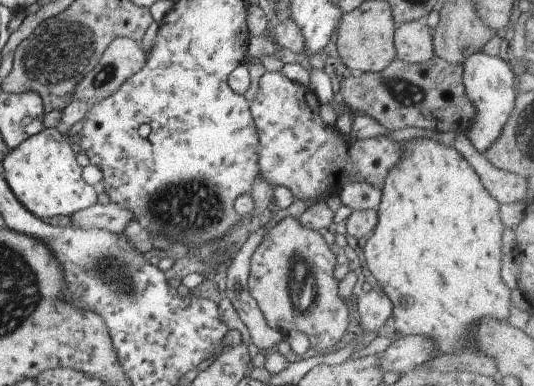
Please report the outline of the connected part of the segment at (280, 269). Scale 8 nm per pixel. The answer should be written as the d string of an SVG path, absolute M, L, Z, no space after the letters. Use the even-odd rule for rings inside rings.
M288 215L280 219L275 226L270 227L252 253L246 287L262 312L262 319L270 329L283 335L287 329L294 330L294 333L303 333L308 337L308 343L314 350L322 351L340 339L348 338L346 327L349 314L344 300L340 301L336 295L338 282L334 280L335 265L334 254L328 249L325 239L322 239L318 232L301 226L297 217Z

